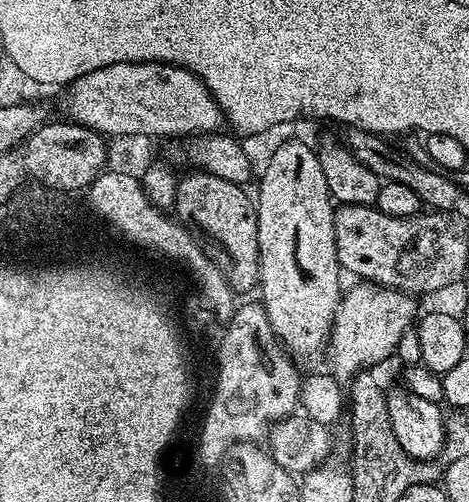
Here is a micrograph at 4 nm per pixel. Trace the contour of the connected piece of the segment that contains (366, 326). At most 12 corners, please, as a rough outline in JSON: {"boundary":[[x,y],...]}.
{"boundary":[[358,280],[338,302],[328,370],[374,368],[415,325],[415,295]]}

